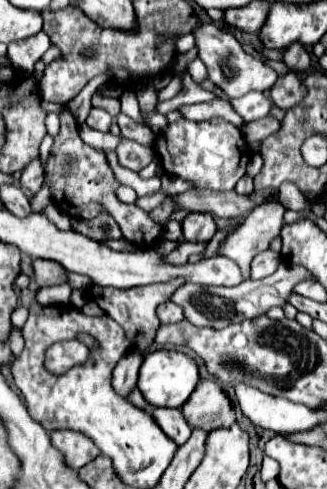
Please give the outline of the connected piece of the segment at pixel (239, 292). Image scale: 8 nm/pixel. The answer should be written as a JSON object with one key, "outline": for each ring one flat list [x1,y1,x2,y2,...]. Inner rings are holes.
{"outline":[[280,263,278,271,274,275,260,279,260,281,248,279,248,281,242,281,240,285,234,285,234,287,206,287,206,285,186,283,174,291,172,301,176,305,182,305,184,317,190,323,194,323,198,327,224,329,226,325,266,315,272,307,284,307,288,303,288,293,292,291,292,287,298,281,302,281,302,277,310,277,310,273,306,269,302,269,300,265]]}

